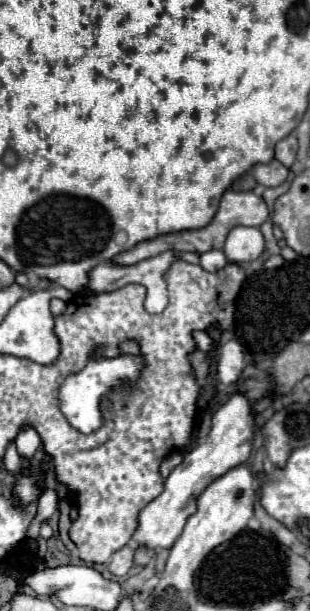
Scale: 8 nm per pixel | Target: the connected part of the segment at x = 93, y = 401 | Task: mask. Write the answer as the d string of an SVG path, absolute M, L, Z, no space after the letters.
M120 353L118 357L90 357L86 367L80 373L72 373L64 379L64 383L60 385L60 409L64 413L64 417L68 419L68 423L80 431L80 433L92 433L96 429L100 429L102 425L102 399L112 391L112 389L120 389L126 383L130 383L130 387L138 381L138 377L142 375L144 369L144 357L142 355L132 355L132 353Z

